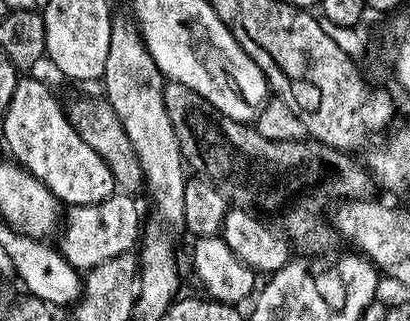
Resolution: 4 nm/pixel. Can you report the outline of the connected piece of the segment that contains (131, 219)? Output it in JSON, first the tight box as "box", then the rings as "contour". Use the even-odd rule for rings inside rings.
{"box":[57,192,141,272],"contour":[[[116,192],[103,202],[92,206],[73,206],[66,211],[65,225],[62,227],[63,239],[57,242],[57,246],[69,265],[80,272],[86,272],[92,266],[118,254],[126,254],[132,249],[131,238],[123,234],[123,230],[138,231],[141,219],[139,220],[139,210],[131,198],[134,197],[130,193]]]}

